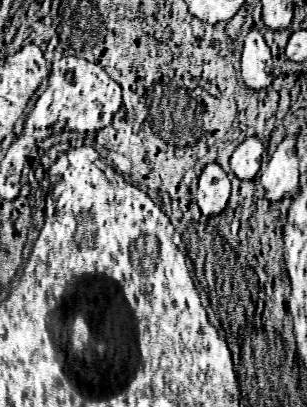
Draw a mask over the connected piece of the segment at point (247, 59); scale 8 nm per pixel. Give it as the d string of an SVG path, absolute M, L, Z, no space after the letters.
M252 27L242 49L242 79L250 89L264 89L272 83L272 55L262 33Z

